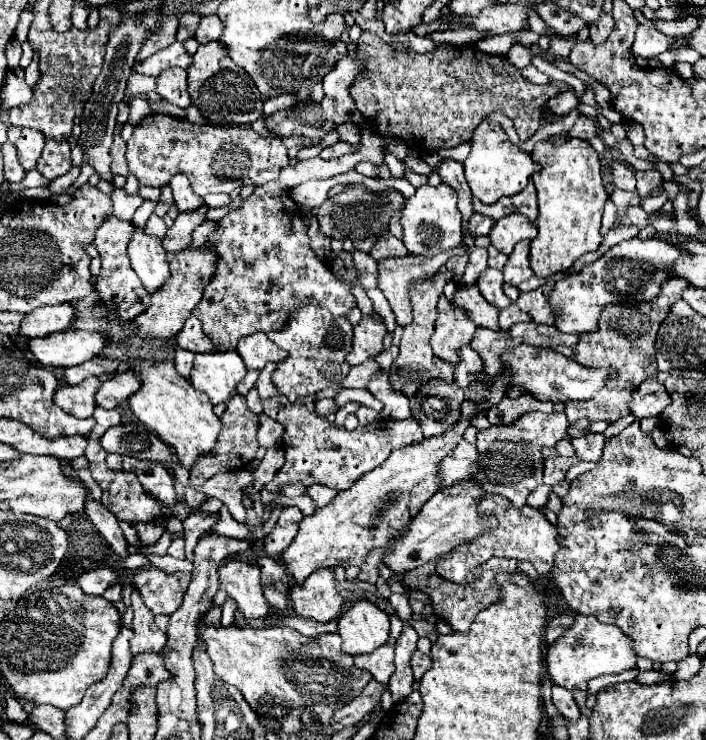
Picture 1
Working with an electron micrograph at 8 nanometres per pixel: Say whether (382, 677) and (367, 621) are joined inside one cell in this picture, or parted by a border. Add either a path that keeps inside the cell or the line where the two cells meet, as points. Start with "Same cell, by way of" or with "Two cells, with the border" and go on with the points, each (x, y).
Two cells, with the border (353, 658), (356, 655), (372, 653), (372, 651), (375, 651), (378, 647), (384, 646), (386, 643), (388, 643)

